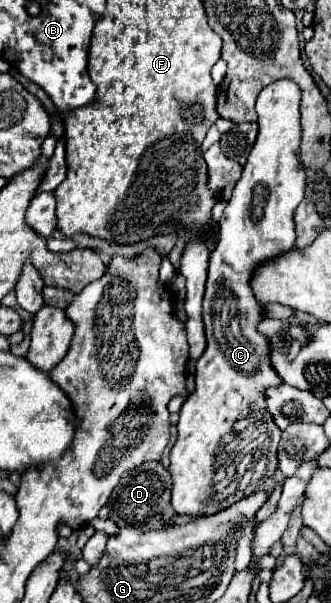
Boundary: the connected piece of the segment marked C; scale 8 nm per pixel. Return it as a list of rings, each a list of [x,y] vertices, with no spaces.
[[[277,79],[273,81],[273,85],[265,87],[259,97],[257,97],[257,123],[259,123],[259,135],[257,141],[247,157],[247,163],[243,167],[243,177],[239,179],[239,183],[233,189],[233,197],[227,203],[225,211],[223,211],[223,219],[221,219],[221,229],[219,229],[219,241],[217,247],[213,249],[213,253],[209,255],[209,273],[207,273],[207,285],[205,285],[205,297],[203,297],[203,325],[205,325],[205,337],[207,337],[207,347],[203,351],[203,355],[197,361],[197,371],[195,371],[195,391],[185,399],[185,403],[181,405],[179,411],[179,437],[177,443],[171,449],[171,477],[173,477],[173,491],[171,491],[171,505],[179,515],[215,515],[217,511],[227,509],[229,505],[237,503],[239,499],[255,493],[257,489],[265,487],[265,481],[271,479],[277,471],[277,447],[281,441],[281,429],[277,429],[273,417],[269,417],[267,409],[265,409],[265,389],[267,387],[277,387],[281,385],[281,377],[277,377],[277,371],[273,369],[271,361],[269,361],[269,339],[263,337],[263,333],[257,333],[257,325],[267,317],[265,315],[265,307],[263,303],[257,301],[255,293],[251,291],[251,279],[253,273],[265,263],[265,261],[273,261],[275,257],[291,251],[295,247],[295,239],[297,239],[297,231],[295,231],[295,221],[293,221],[293,213],[297,209],[297,205],[303,201],[305,197],[305,171],[299,163],[299,147],[301,147],[301,121],[299,121],[299,103],[301,103],[301,89],[297,87],[295,81],[289,79]]]

